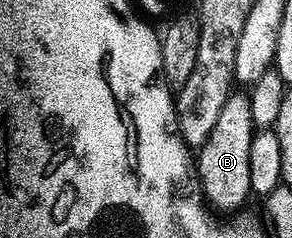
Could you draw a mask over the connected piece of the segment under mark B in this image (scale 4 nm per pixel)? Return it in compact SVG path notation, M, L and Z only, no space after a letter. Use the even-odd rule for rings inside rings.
M236 90L228 95L226 102L222 106L222 111L218 114L218 122L214 122L214 130L210 130L206 142L199 145L198 148L198 152L200 152L200 160L198 156L198 184L202 189L203 195L207 198L213 209L221 208L224 212L233 211L232 213L237 211L235 208L247 196L250 196L252 192L252 187L250 186L250 142L252 141L254 125L252 123L252 115L250 114L248 92L240 91L242 92Z

